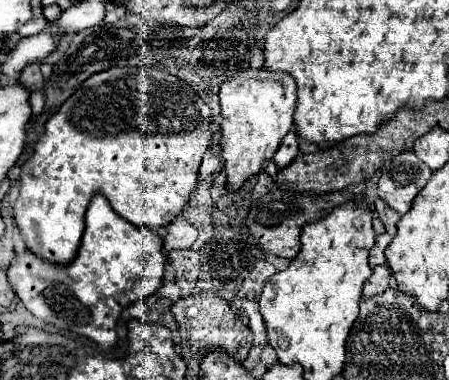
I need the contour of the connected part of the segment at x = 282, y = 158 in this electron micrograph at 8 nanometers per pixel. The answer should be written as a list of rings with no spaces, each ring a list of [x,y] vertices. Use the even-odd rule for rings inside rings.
[[[288,132],[288,136],[284,136],[280,148],[276,150],[276,156],[274,156],[274,162],[278,168],[284,168],[290,160],[294,160],[294,156],[298,154],[298,136],[296,132]]]

